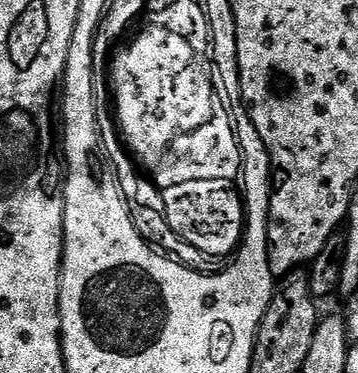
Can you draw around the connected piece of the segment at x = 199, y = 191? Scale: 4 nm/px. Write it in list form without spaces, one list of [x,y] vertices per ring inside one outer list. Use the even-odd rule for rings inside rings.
[[[234,181],[179,182],[179,186],[164,189],[163,196],[165,196],[163,213],[167,223],[186,243],[206,257],[225,256],[229,251],[232,253],[242,243],[247,213],[242,193]]]

